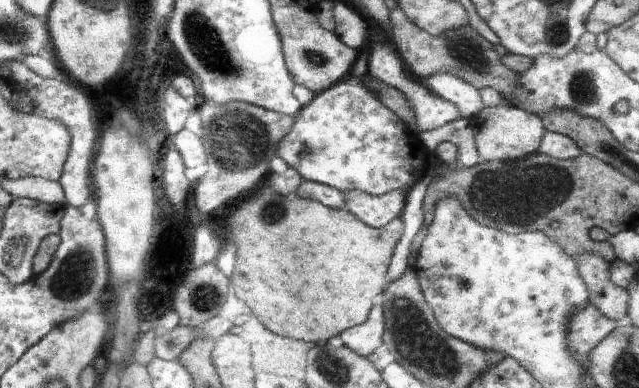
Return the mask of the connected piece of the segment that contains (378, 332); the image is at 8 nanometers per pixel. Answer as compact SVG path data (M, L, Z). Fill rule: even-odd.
M375 304L365 324L351 328L341 334L341 340L335 340L339 346L343 346L358 356L367 357L381 344L384 334L384 313L381 304Z

